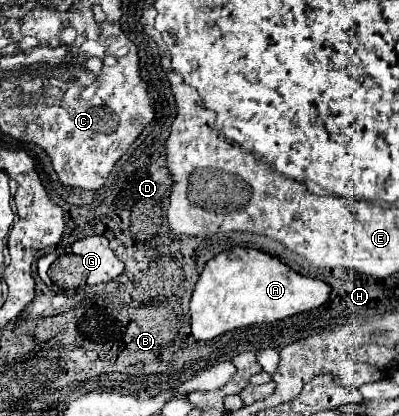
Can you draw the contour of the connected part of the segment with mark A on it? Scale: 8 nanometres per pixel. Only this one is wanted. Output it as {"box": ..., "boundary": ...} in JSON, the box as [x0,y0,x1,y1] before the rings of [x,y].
{"box":[191,248,331,340],"boundary":[[[233,248],[211,258],[191,296],[191,330],[195,340],[211,340],[223,332],[275,322],[287,316],[319,308],[327,302],[331,286],[301,276],[281,260],[255,248]]]}

